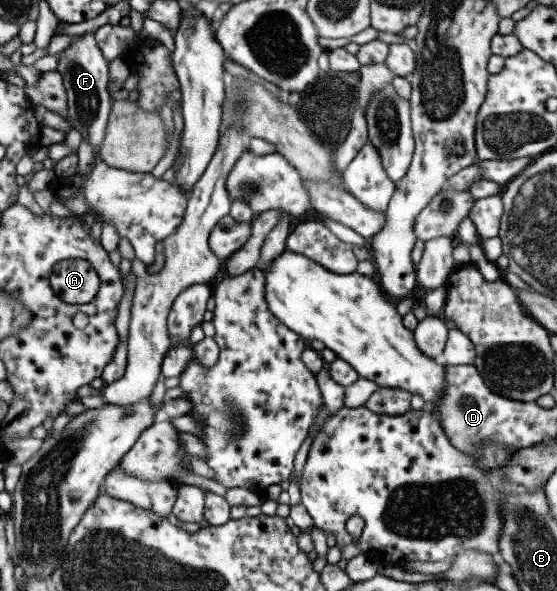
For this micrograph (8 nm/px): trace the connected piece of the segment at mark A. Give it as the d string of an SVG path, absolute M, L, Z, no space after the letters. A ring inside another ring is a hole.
M61 260L54 265L47 282L59 300L71 305L90 303L100 285L96 271L85 260Z

